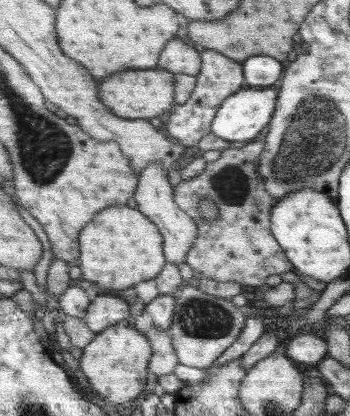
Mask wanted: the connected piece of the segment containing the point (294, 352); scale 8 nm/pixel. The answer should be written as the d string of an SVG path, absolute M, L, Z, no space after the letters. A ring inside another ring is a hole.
M313 332L298 334L287 345L288 357L316 366L325 358L327 351L327 341Z

